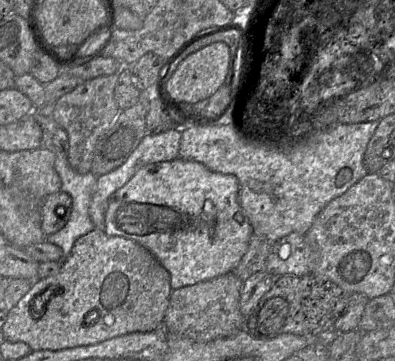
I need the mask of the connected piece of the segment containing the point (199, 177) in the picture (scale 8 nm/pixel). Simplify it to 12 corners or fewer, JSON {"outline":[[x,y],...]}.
{"outline":[[177,157],[107,202],[104,231],[172,289],[234,271],[253,227],[235,175]]}

